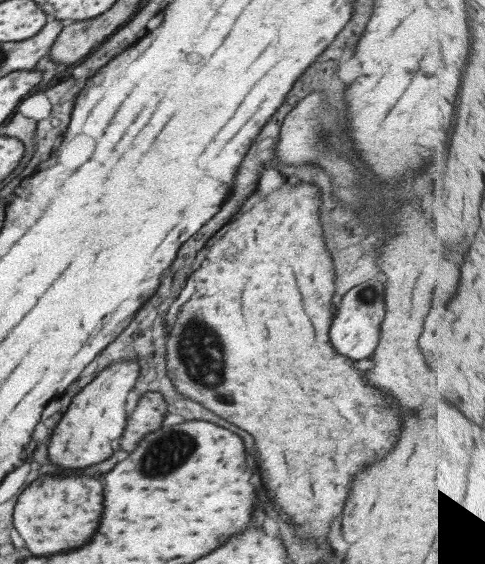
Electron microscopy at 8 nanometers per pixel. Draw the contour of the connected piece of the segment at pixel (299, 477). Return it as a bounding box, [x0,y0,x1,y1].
[165,182,401,543]

